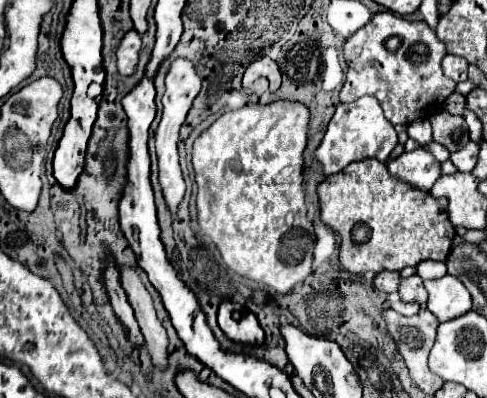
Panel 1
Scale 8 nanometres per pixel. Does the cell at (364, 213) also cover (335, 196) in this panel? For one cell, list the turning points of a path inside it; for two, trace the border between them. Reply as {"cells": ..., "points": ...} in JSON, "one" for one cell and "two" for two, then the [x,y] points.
{"cells":"one","points":[[350,205]]}

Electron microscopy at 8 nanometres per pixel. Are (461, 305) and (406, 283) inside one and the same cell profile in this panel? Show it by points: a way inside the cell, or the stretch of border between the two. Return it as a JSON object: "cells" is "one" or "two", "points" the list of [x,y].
{"cells":"two","points":[[424,281],[425,288],[428,292],[428,302],[426,303],[425,307]]}

